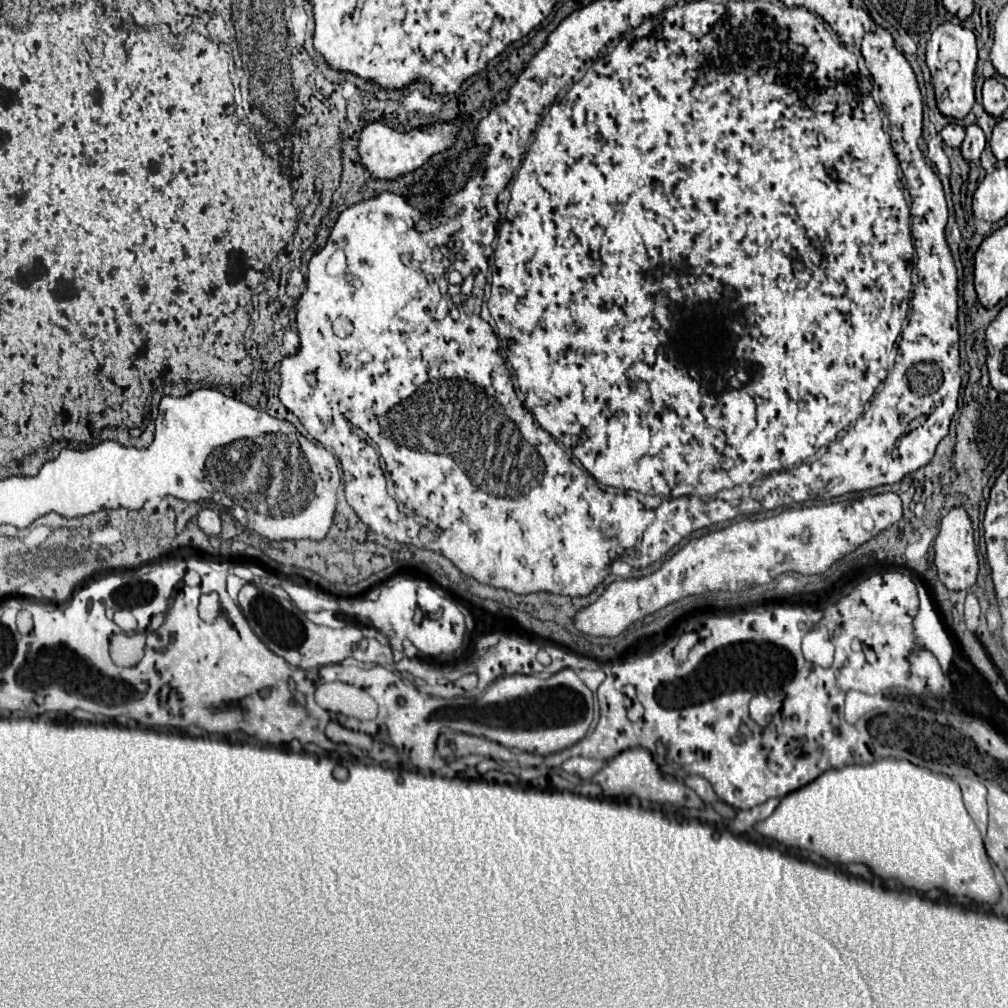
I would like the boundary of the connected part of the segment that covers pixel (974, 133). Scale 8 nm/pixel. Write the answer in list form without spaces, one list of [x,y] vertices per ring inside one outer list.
[[[978,124],[966,126],[966,138],[964,138],[962,146],[960,146],[964,160],[968,160],[968,162],[978,160],[980,154],[984,152],[984,146],[986,146],[986,138],[984,138],[982,128]]]

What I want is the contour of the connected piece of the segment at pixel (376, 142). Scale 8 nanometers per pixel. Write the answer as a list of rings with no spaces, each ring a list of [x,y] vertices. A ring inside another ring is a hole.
[[[460,120],[448,122],[448,124],[436,124],[428,126],[426,130],[410,130],[410,132],[398,132],[394,128],[388,128],[382,122],[366,124],[360,132],[360,146],[358,152],[362,156],[364,168],[374,176],[374,178],[396,178],[406,172],[416,170],[424,162],[428,162],[430,156],[444,152],[450,148],[460,132]]]

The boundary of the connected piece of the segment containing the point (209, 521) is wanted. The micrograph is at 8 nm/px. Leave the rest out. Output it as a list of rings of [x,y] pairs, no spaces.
[[[206,508],[198,514],[198,524],[200,524],[202,532],[206,532],[208,536],[218,536],[220,528],[222,528],[222,520],[220,520],[218,512],[214,512],[212,508]]]

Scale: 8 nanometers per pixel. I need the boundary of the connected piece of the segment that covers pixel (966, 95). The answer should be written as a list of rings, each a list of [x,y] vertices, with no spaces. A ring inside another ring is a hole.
[[[944,22],[931,32],[926,44],[926,64],[932,74],[938,110],[944,116],[960,120],[972,110],[976,102],[974,80],[976,60],[978,50],[976,50],[976,36],[972,30],[954,22]]]

